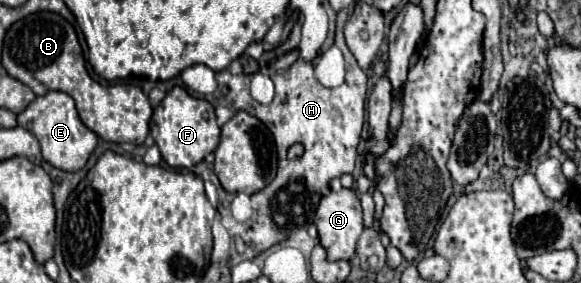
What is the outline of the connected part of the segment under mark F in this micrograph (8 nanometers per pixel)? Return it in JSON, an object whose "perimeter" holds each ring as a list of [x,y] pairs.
{"perimeter":[[[174,86],[160,106],[153,112],[150,120],[150,135],[162,152],[162,158],[172,168],[190,168],[202,162],[210,152],[216,150],[220,140],[220,126],[216,124],[214,108],[202,98],[190,96],[184,88]]]}

